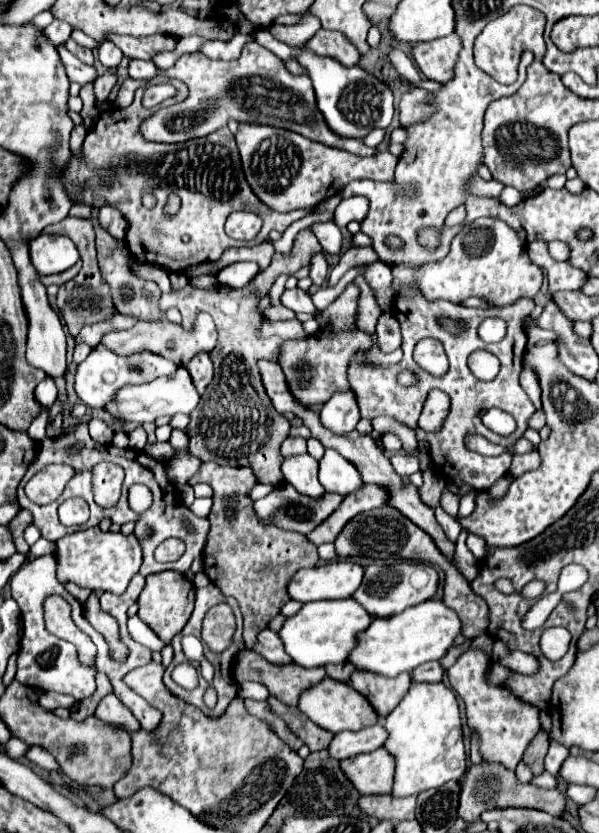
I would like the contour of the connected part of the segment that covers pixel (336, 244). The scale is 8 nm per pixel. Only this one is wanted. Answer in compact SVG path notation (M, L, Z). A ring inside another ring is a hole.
M334 220L313 224L311 230L318 237L323 251L335 255L340 253L343 238Z

